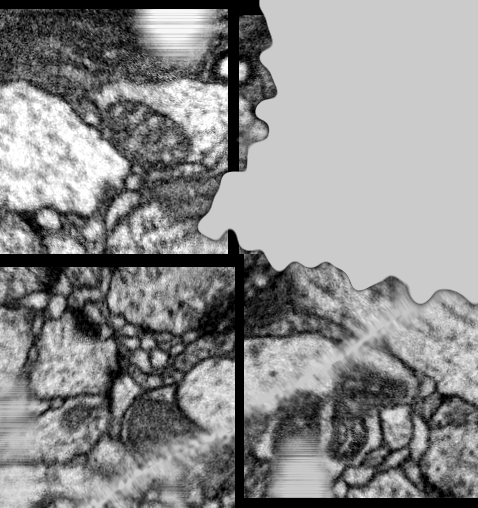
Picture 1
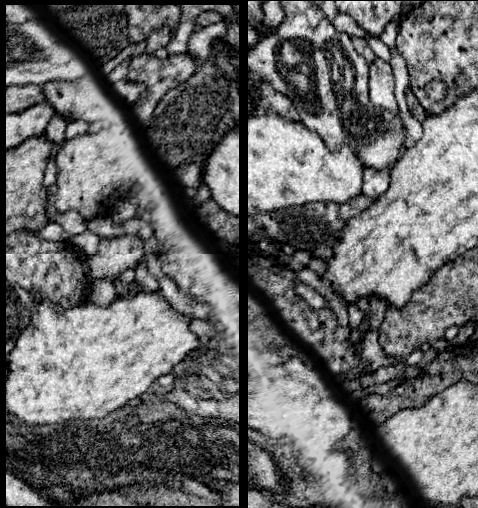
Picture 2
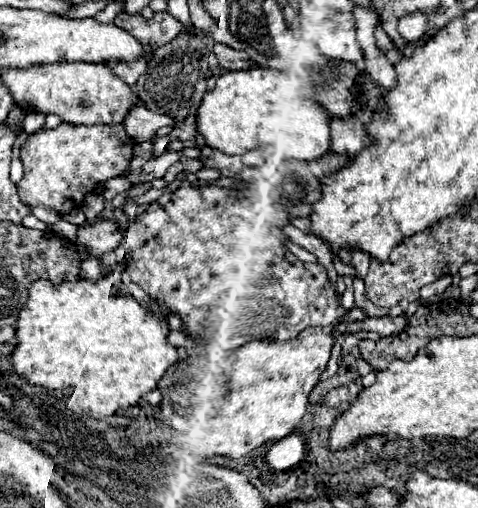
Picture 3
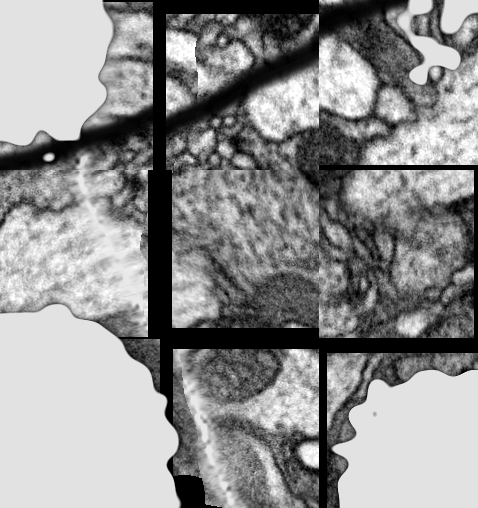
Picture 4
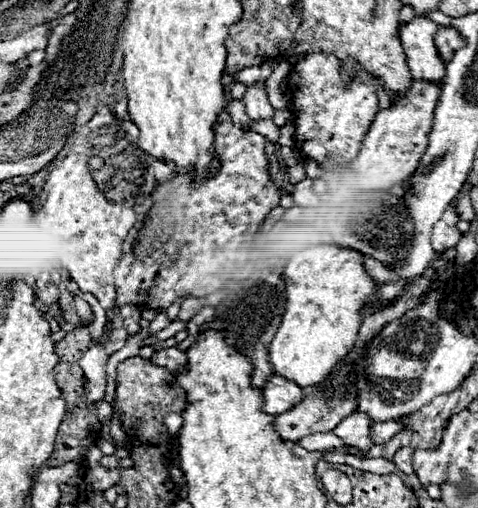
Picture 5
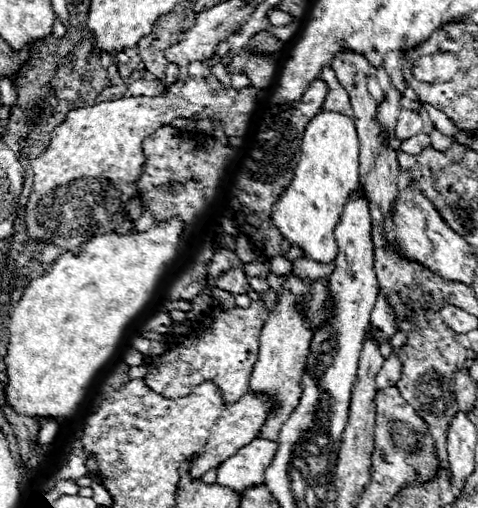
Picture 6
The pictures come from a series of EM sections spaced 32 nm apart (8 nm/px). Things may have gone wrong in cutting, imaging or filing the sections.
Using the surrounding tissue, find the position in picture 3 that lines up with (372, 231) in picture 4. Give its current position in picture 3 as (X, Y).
(348, 245)

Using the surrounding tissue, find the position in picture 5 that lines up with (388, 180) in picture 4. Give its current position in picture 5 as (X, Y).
(214, 376)

